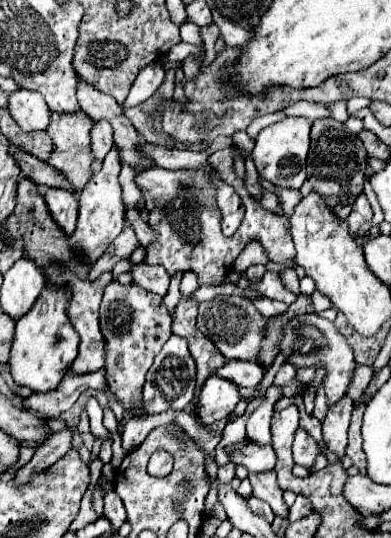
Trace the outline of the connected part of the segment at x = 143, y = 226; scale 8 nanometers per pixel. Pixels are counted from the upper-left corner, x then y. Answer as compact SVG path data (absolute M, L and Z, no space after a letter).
M127 206L127 223L134 229L139 243L143 247L149 245L157 236L148 222L141 218L138 210L131 206Z

